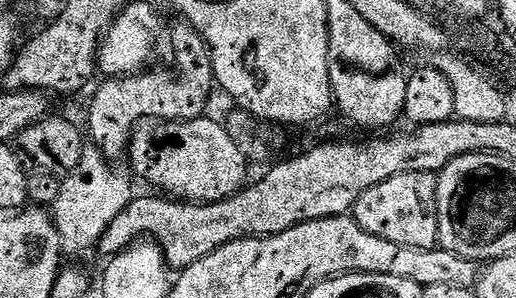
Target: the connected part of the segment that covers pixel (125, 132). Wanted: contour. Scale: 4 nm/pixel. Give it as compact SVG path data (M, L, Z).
M190 26L183 27L183 28L179 28L175 32L175 60L177 63L179 63L180 76L174 76L174 74L171 72L151 72L152 70L144 70L133 76L116 76L114 78L104 79L102 81L104 84L101 85L100 88L96 90L95 97L93 97L91 100L91 109L89 109L87 112L87 128L85 124L85 132L86 135L89 137L90 143L94 145L96 149L100 150L100 152L102 152L102 154L105 155L108 161L115 162L115 159L121 157L122 155L123 157L126 155L126 152L128 151L128 148L130 147L130 143L131 143L131 133L134 132L135 129L138 128L139 125L142 124L144 120L202 120L204 119L206 112L203 111L205 111L207 108L207 99L210 98L211 92L209 89L203 88L203 84L201 81L194 80L194 76L197 75L198 72L201 71L203 68L203 64L201 61L199 61L199 59L201 59L202 56L204 59L205 45L202 39L196 38L197 33L194 28Z

